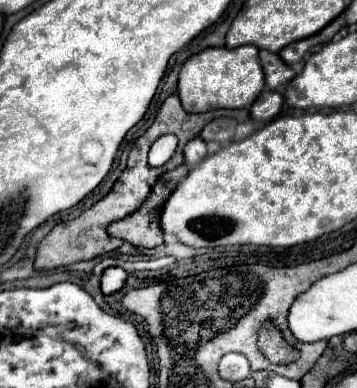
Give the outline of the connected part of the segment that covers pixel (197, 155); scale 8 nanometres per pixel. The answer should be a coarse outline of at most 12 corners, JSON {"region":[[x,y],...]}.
{"region":[[191,139],[185,145],[185,161],[199,163],[205,155],[205,141]]}

